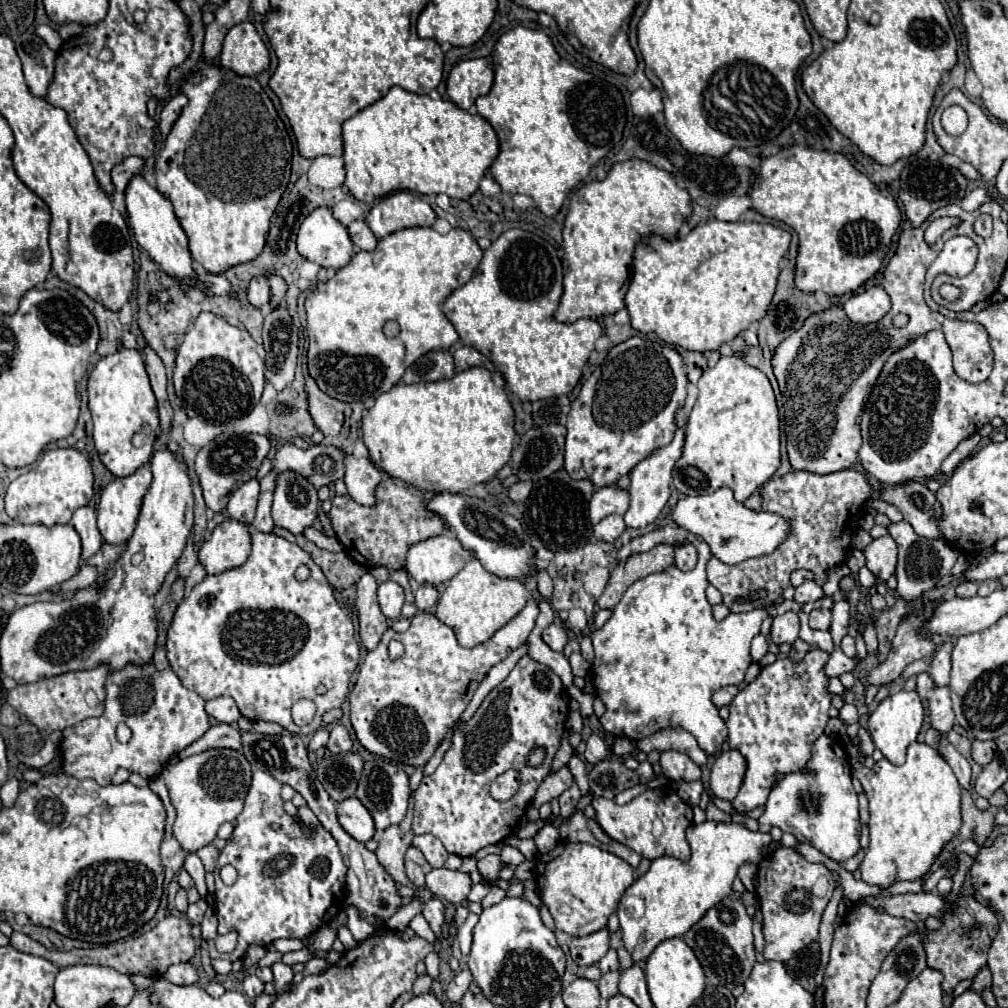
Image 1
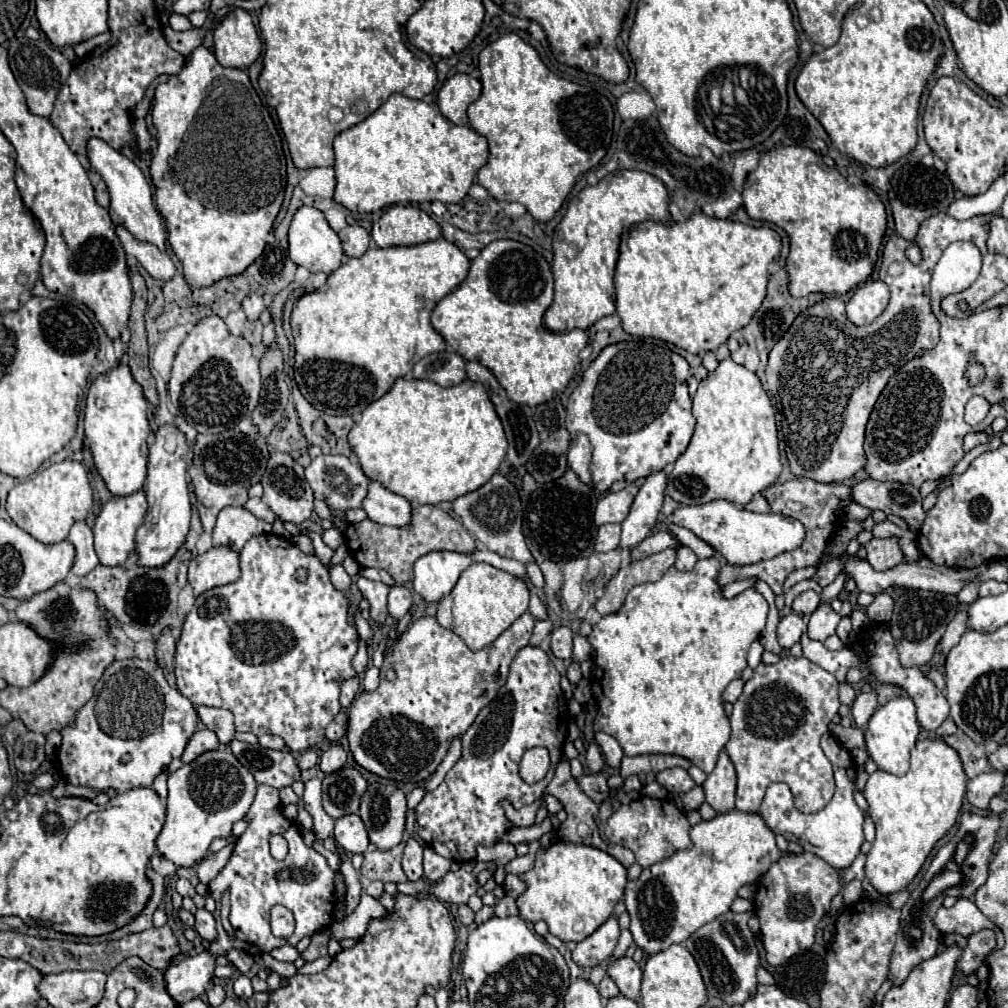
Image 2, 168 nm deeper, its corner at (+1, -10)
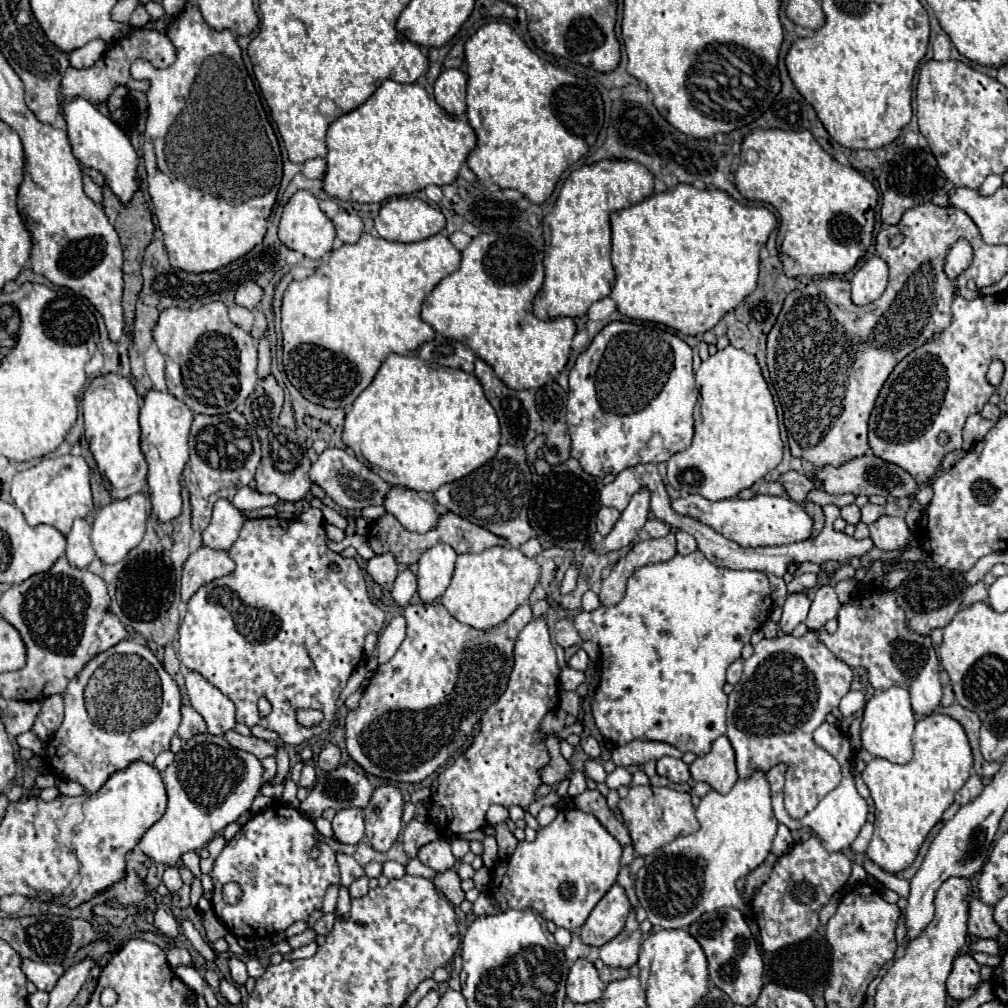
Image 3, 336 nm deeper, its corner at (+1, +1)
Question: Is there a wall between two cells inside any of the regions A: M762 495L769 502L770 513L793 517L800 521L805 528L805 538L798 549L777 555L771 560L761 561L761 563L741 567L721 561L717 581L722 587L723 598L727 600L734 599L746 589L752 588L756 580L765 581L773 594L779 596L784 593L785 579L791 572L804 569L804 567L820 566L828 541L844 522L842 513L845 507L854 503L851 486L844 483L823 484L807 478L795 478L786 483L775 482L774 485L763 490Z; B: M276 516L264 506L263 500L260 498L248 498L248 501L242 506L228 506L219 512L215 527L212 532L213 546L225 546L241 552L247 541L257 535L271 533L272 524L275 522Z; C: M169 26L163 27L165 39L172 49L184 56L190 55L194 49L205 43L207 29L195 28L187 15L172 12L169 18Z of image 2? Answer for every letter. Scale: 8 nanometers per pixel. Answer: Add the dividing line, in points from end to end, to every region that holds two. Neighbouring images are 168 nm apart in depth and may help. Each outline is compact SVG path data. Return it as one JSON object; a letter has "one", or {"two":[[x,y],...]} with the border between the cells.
{"A":{"two":[[755,580],[753,578],[736,580],[729,582],[722,588]]},"B":{"two":[[242,506],[258,518],[271,524]]},"C":{"two":[[170,25],[177,31],[194,28]]}}

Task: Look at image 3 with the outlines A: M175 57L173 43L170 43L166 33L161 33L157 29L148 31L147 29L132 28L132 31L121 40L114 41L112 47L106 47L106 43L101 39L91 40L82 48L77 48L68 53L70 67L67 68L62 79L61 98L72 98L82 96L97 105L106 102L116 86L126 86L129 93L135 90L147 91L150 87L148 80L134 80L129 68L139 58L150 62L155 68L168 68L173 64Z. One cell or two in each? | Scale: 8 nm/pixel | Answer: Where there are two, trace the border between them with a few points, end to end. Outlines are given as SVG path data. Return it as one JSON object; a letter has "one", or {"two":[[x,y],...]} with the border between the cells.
{"A":{"two":[[107,48],[100,58],[89,67],[70,67]]}}

